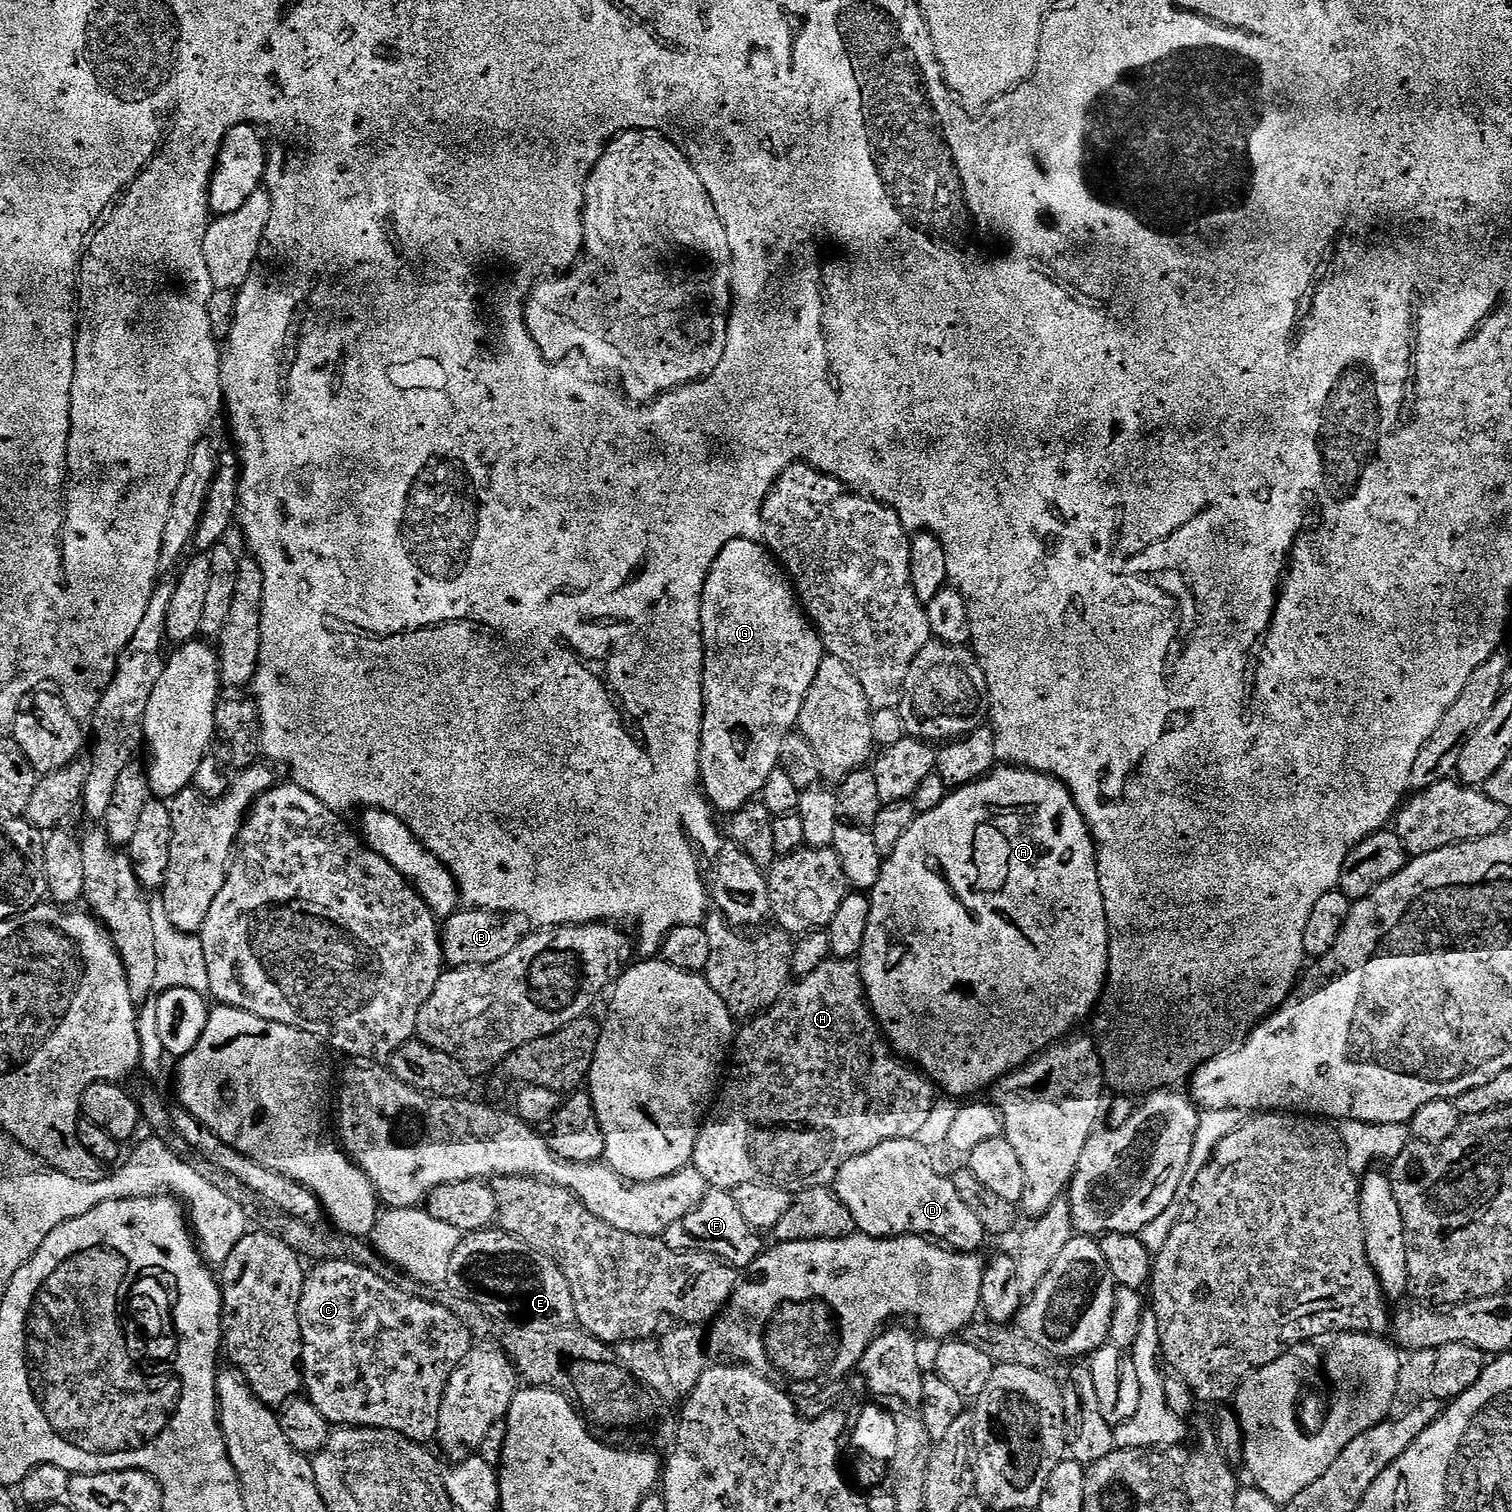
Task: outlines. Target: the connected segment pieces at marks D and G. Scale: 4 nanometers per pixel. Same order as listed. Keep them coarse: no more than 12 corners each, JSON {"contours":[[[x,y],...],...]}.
{"contours":[[[916,1139],[838,1170],[857,1229],[975,1253],[982,1222]],[[775,556],[702,590],[700,782],[757,799],[826,655]]]}

